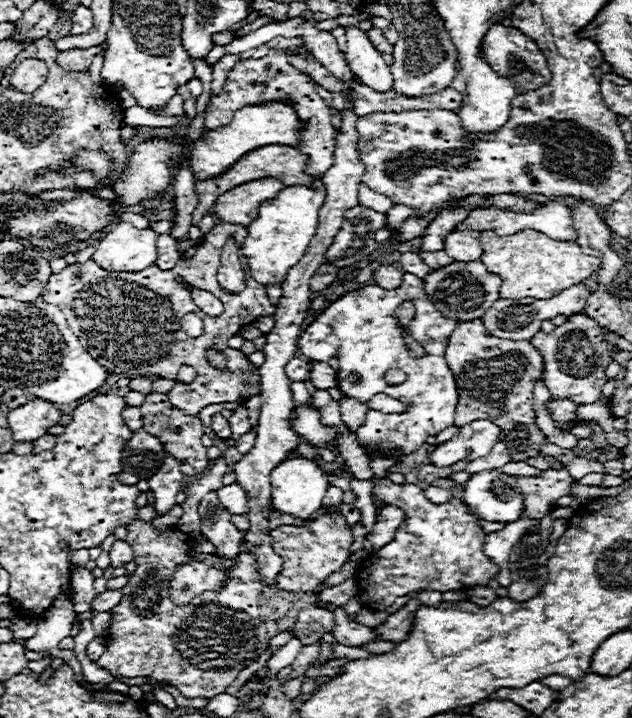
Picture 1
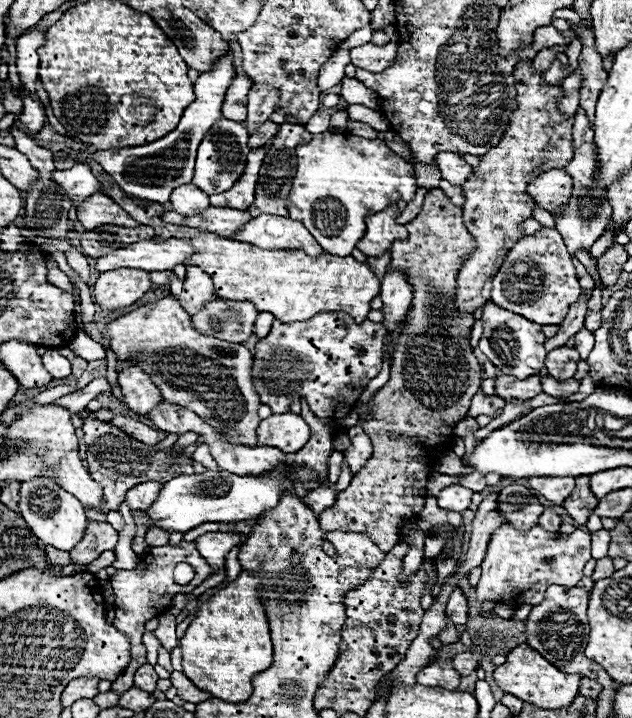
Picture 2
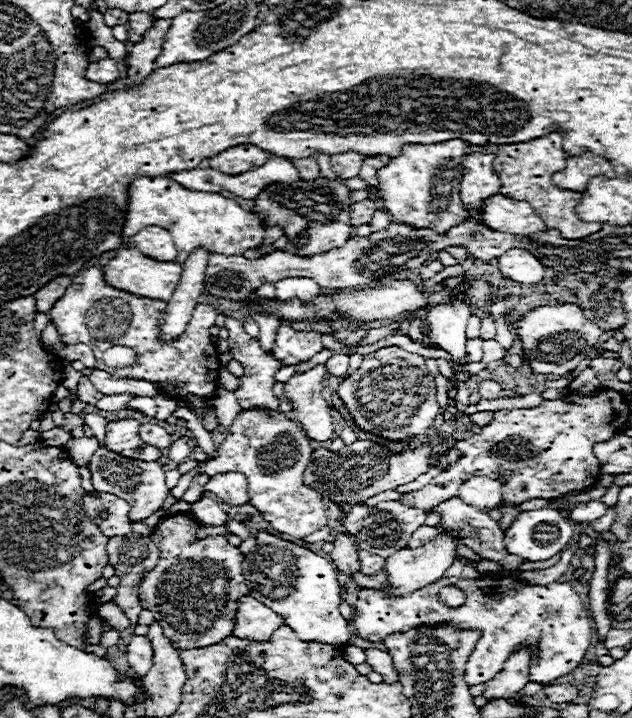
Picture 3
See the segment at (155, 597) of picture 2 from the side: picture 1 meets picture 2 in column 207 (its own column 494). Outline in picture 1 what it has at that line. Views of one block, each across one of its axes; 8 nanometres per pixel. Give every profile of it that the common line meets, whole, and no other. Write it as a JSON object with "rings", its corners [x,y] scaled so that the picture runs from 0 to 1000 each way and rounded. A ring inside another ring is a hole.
{"rings":[[[601,666],[598,674],[592,674],[589,691],[598,694],[592,696],[595,705],[601,699],[630,705],[642,724],[630,733],[620,755],[582,774],[582,783],[573,786],[570,799],[563,799],[566,833],[579,847],[609,851],[623,841],[623,833],[665,819],[690,825],[731,822],[744,816],[769,816],[788,802],[791,788],[766,772],[769,744],[728,694],[715,694],[706,702],[684,702],[661,674],[633,677],[614,666]]]}

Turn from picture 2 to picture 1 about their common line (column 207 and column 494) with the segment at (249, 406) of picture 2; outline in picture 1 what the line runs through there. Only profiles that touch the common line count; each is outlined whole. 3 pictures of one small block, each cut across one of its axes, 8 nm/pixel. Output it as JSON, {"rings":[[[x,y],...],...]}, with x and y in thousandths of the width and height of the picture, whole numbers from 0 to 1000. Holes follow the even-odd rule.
{"rings":[[[759,443],[741,446],[741,448],[725,448],[718,465],[709,474],[706,504],[715,515],[715,521],[722,524],[722,535],[725,535],[725,546],[728,546],[725,565],[722,565],[722,593],[737,593],[756,582],[775,582],[782,591],[788,591],[804,604],[801,607],[804,616],[813,613],[813,621],[807,621],[810,641],[829,641],[832,635],[845,635],[854,630],[854,618],[864,613],[864,607],[858,604],[858,599],[845,588],[842,546],[845,546],[848,532],[861,521],[861,499],[842,482],[839,474],[816,474],[813,476],[813,474],[782,471],[772,465],[772,460]]]}

